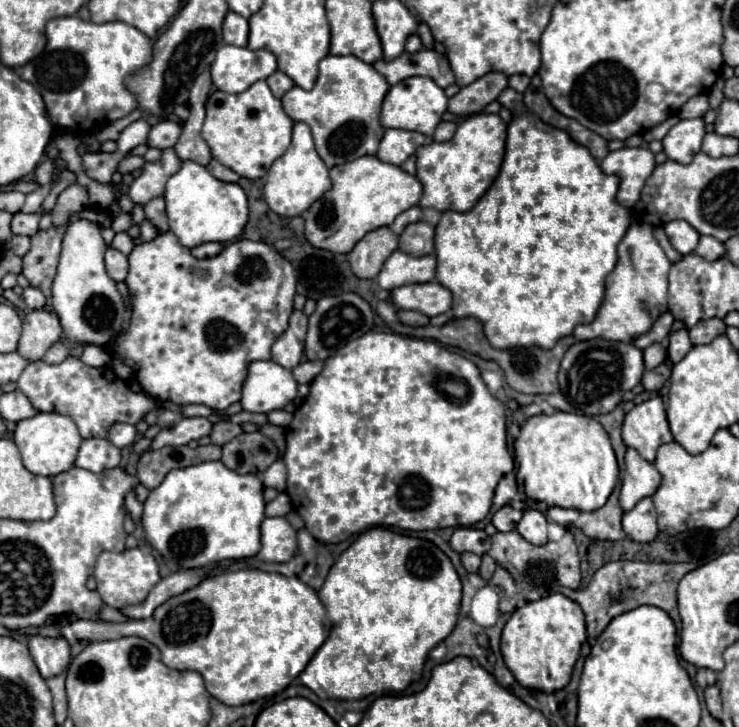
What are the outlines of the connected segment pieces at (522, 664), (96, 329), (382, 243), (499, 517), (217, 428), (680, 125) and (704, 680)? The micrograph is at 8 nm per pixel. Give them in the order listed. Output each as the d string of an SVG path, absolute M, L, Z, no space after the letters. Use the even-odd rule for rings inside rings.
M552 593L540 601L526 603L512 613L502 631L502 656L522 687L554 693L568 685L584 641L586 625L580 605L562 593Z
M76 219L66 227L58 273L52 285L52 307L60 317L64 335L70 343L88 343L104 347L124 325L124 301L116 283L104 269L106 243L100 227L88 219Z
M380 227L370 231L356 243L356 247L348 253L348 261L356 277L374 279L380 273L388 255L396 249L398 235L392 233L388 227Z
M506 505L494 513L492 525L496 527L496 531L512 531L520 521L520 517L522 517L522 511L516 511L510 505Z
M218 421L216 425L214 425L214 429L212 429L212 435L210 435L210 439L212 439L212 443L214 445L224 445L224 443L230 443L236 435L240 435L242 433L242 427L240 425L234 425L234 423L230 423L230 421Z
M680 119L662 139L664 153L668 159L678 163L690 163L692 157L700 151L702 139L706 135L704 121L698 119Z
M698 669L696 673L696 683L704 689L704 687L710 687L716 683L716 673L710 671L710 669Z

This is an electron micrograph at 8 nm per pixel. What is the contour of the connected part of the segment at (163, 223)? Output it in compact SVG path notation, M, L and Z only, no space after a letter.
M156 197L150 203L144 205L146 211L146 219L158 229L158 233L166 233L168 231L168 217L166 217L166 209L164 209L164 199Z

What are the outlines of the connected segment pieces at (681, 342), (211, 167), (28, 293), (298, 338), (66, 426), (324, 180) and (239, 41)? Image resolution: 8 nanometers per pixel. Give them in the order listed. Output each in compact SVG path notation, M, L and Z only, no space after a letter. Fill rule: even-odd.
M680 329L676 331L670 341L668 341L668 357L672 359L672 363L678 363L680 359L684 359L684 355L692 349L692 341L688 337L688 329Z
M212 159L208 165L206 165L206 169L216 177L216 179L220 179L220 181L228 181L228 183L238 183L238 179L240 179L240 175L238 173L234 173L232 169L228 169L228 167L224 167L222 163L218 163L216 159Z
M36 287L24 289L24 301L26 301L26 305L28 305L30 309L42 309L42 307L46 305L44 293L42 293L40 289L36 289Z
M302 311L290 315L290 327L276 339L272 345L272 361L284 369L294 369L304 355L304 337L306 337L308 317Z
M36 413L30 419L24 419L16 425L14 431L14 443L20 449L24 467L34 473L34 475L44 475L44 477L54 477L58 473L64 473L74 467L82 437L78 433L76 423L58 413Z
M294 123L292 143L290 143L288 151L272 163L272 167L266 175L264 199L266 199L268 207L282 217L296 217L296 215L302 215L330 187L332 187L332 181L328 177L328 167L324 165L324 161L320 159L320 155L314 149L310 127L306 123Z
M230 11L224 17L222 33L224 33L224 43L244 47L248 43L248 19L244 19L242 15L236 15L234 11Z

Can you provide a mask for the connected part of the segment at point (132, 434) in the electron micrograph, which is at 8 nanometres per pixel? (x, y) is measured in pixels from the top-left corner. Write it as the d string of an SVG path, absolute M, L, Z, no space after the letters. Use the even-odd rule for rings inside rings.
M114 423L110 429L108 429L108 435L106 439L116 445L116 447L128 447L134 443L136 439L136 427L134 425L128 425L128 423Z

